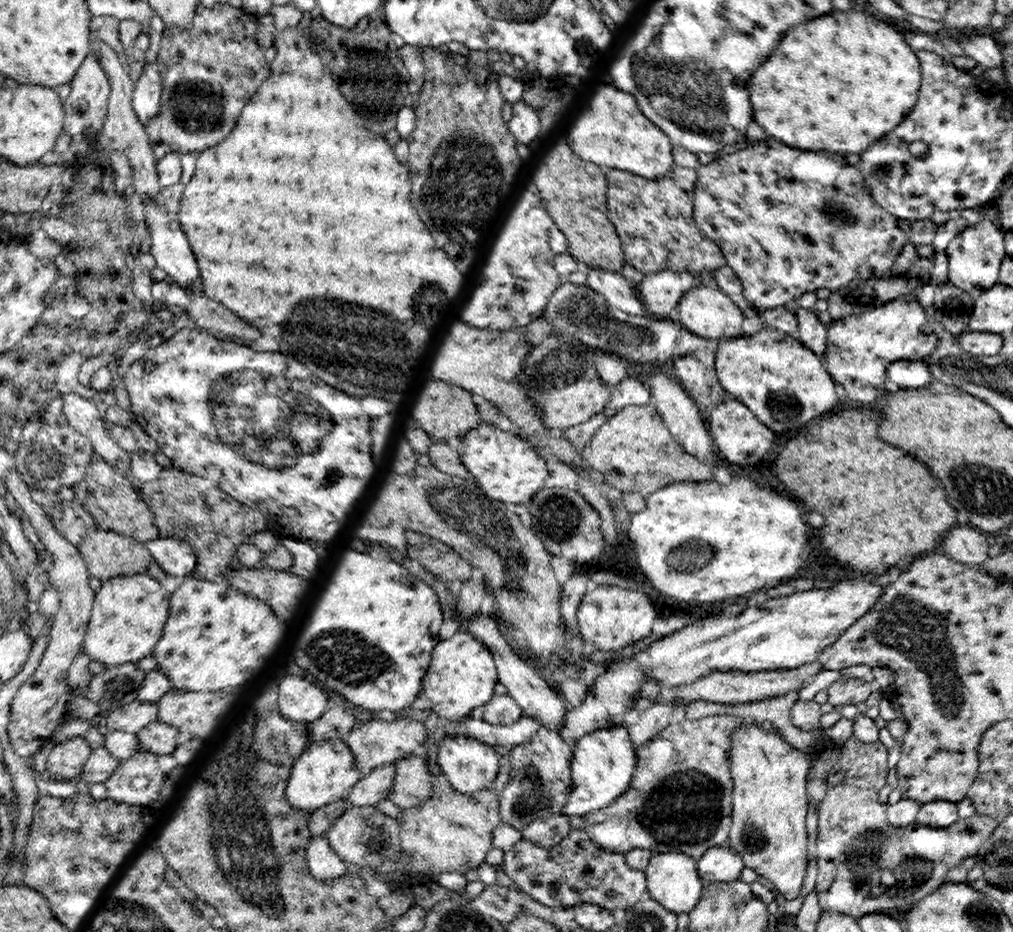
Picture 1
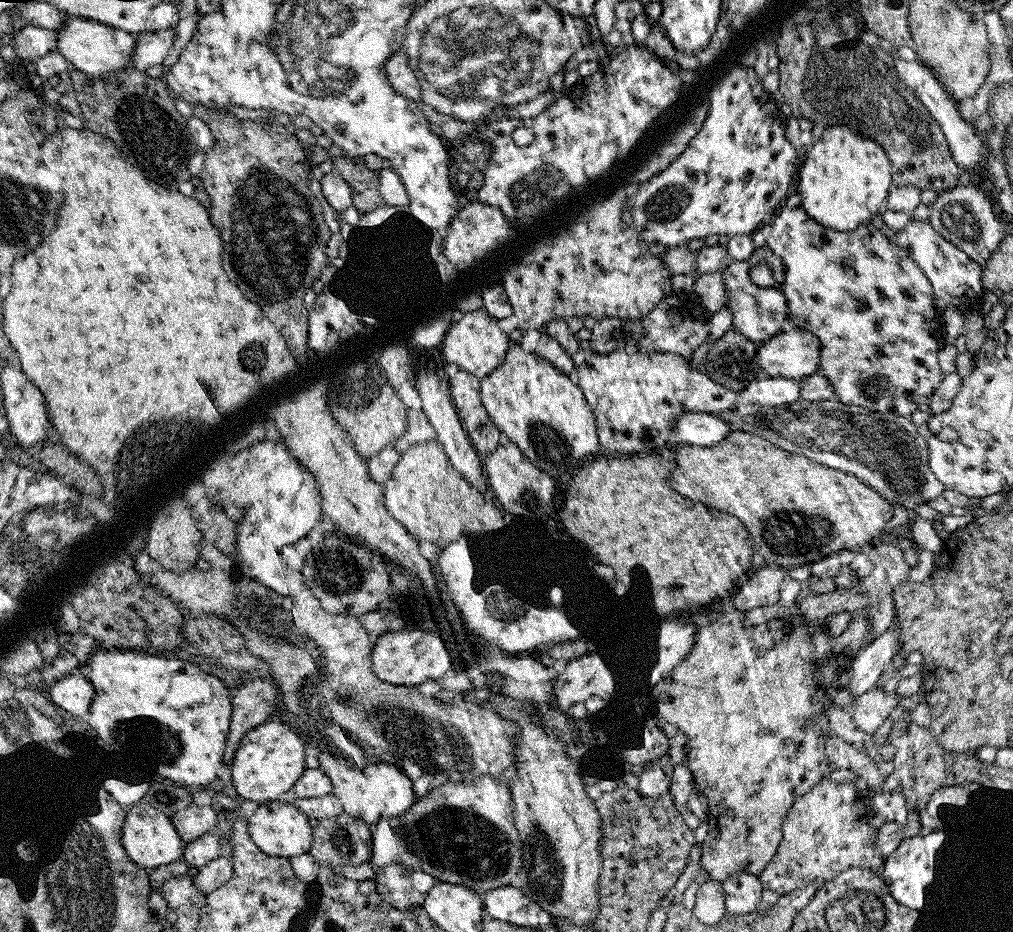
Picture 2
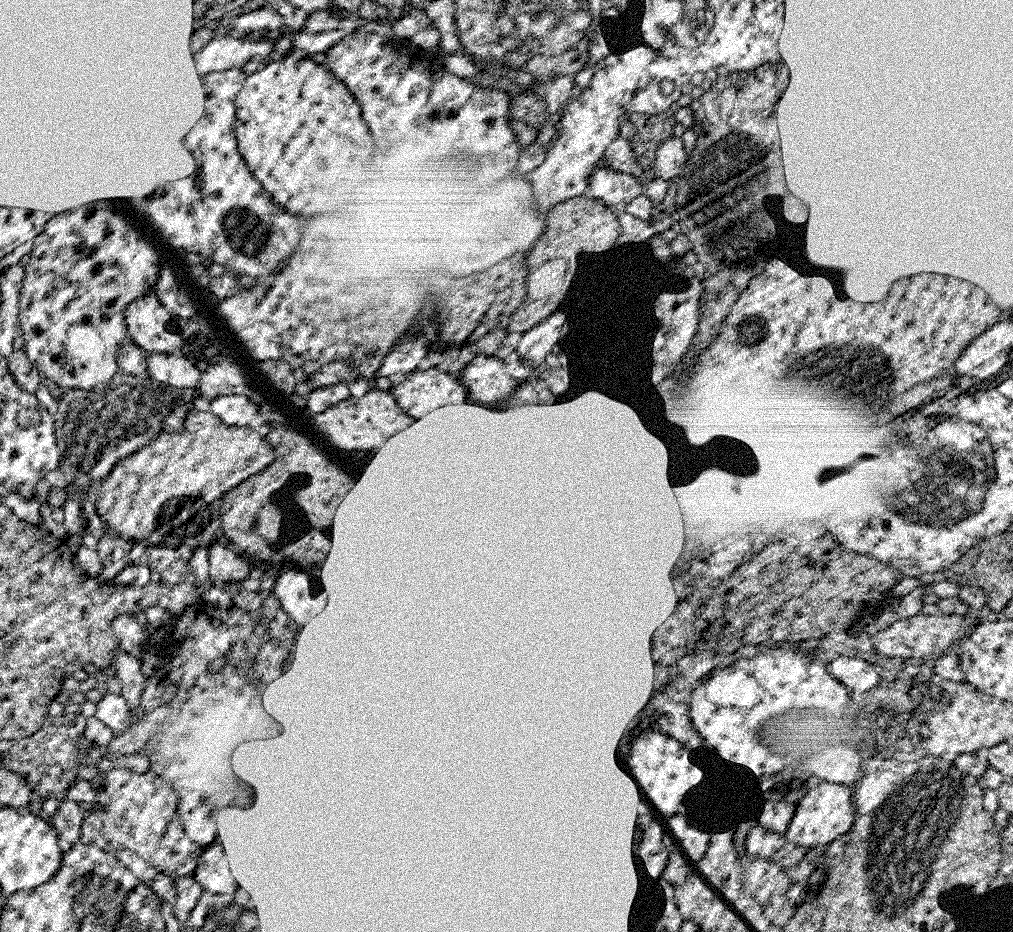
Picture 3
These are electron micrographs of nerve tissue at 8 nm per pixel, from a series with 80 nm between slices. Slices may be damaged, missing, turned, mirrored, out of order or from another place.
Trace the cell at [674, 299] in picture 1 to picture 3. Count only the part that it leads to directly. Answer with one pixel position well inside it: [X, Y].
[485, 378]

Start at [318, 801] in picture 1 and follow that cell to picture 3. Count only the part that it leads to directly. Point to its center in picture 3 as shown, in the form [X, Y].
[823, 816]

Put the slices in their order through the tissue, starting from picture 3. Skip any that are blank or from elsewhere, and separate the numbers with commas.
3, 2, 1

